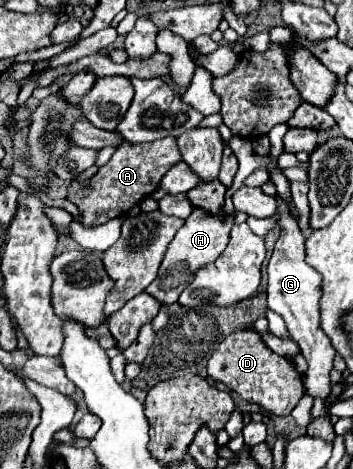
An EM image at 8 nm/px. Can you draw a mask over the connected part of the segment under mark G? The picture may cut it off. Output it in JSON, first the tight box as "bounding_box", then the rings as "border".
{"bounding_box":[267,195,335,399],"border":[[[275,195],[279,201],[279,219],[277,223],[281,225],[281,237],[275,243],[273,255],[267,265],[267,301],[269,309],[275,311],[277,315],[283,317],[291,339],[301,347],[301,355],[307,359],[309,369],[305,371],[305,393],[315,397],[327,399],[331,393],[331,383],[329,383],[329,371],[333,367],[333,357],[335,357],[335,347],[331,347],[331,339],[323,335],[323,329],[319,327],[319,283],[321,275],[307,265],[305,261],[305,235],[297,227],[297,219],[291,215],[291,203],[283,199],[281,195]]]}

